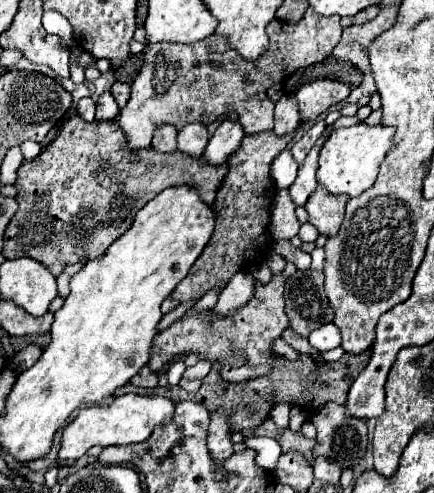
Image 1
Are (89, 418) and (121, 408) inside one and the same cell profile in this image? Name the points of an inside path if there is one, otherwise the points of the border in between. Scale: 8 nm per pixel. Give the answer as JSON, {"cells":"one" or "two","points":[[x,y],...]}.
{"cells":"one","points":[[106,416]]}

